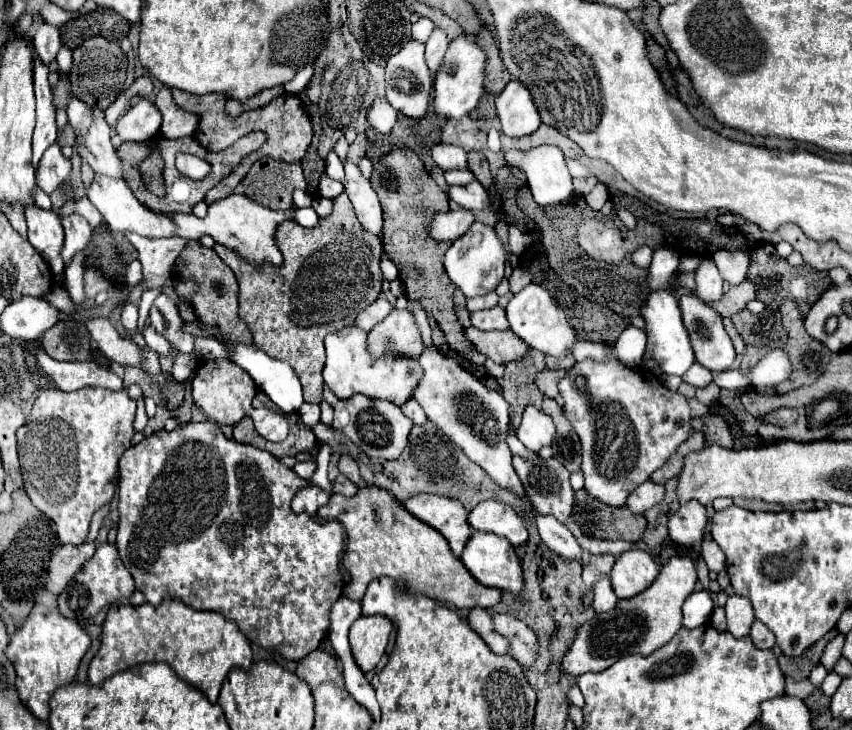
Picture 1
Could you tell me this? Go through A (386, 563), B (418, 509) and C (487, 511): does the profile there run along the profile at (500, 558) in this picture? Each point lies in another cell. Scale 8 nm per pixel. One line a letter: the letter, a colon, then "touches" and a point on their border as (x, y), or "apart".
A: touches (475, 577)
B: touches (465, 543)
C: touches (497, 535)

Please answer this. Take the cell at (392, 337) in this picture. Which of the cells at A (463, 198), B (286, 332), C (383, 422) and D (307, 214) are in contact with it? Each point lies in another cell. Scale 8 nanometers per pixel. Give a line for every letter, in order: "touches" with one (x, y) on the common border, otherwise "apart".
A: apart
B: apart
C: apart
D: apart

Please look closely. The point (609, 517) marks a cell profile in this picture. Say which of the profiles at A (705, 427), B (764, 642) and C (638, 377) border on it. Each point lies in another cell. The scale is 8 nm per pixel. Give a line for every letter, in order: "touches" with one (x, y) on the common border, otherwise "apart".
A: apart
B: apart
C: touches (601, 500)

